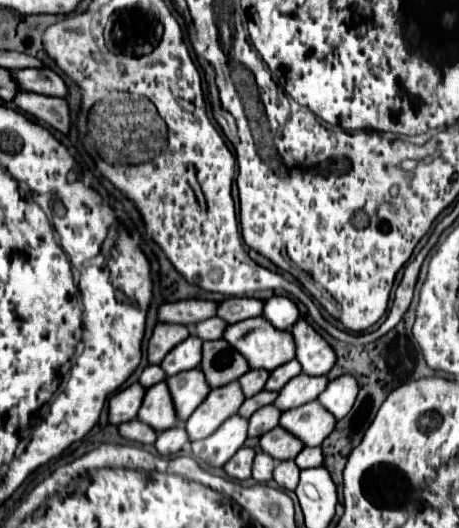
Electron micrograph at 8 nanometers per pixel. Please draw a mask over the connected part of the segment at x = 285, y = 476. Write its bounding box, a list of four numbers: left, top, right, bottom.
[273,460,299,490]

